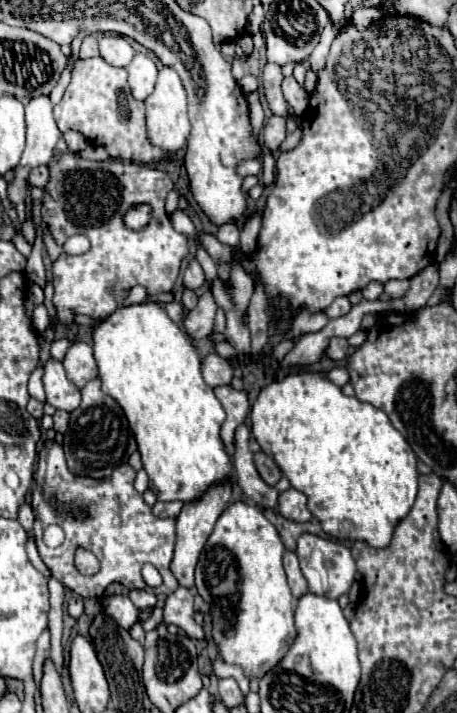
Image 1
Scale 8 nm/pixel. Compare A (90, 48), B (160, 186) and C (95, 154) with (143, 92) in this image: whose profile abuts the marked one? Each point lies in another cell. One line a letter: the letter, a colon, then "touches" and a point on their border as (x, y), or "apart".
A: apart
B: apart
C: apart

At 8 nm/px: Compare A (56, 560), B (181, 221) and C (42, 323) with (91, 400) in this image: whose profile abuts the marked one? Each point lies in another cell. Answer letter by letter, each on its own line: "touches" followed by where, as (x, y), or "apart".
A: touches (84, 475)
B: apart
C: apart

